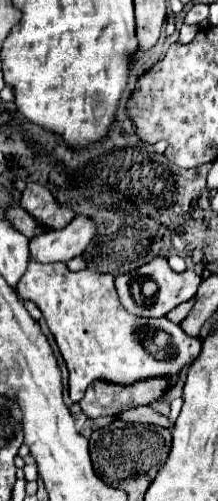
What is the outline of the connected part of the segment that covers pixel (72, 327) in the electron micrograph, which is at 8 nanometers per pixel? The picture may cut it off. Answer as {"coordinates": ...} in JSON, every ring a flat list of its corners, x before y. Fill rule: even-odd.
{"coordinates":[[29,261,27,273,17,285,17,293,21,299,33,301,41,309,47,327,53,333,57,347,67,363,69,395,73,403,83,399,85,389,93,381,133,385,151,377,161,377,167,381,161,395,163,399,177,385,183,367,191,365,201,351,199,339,185,337,181,327,167,321,165,317,145,319,129,315,117,297,111,275,97,275,95,271,87,269,73,273,65,263,43,265],[149,329,163,335,155,339,155,345,159,347,157,353,149,353,143,345,143,335]]}

